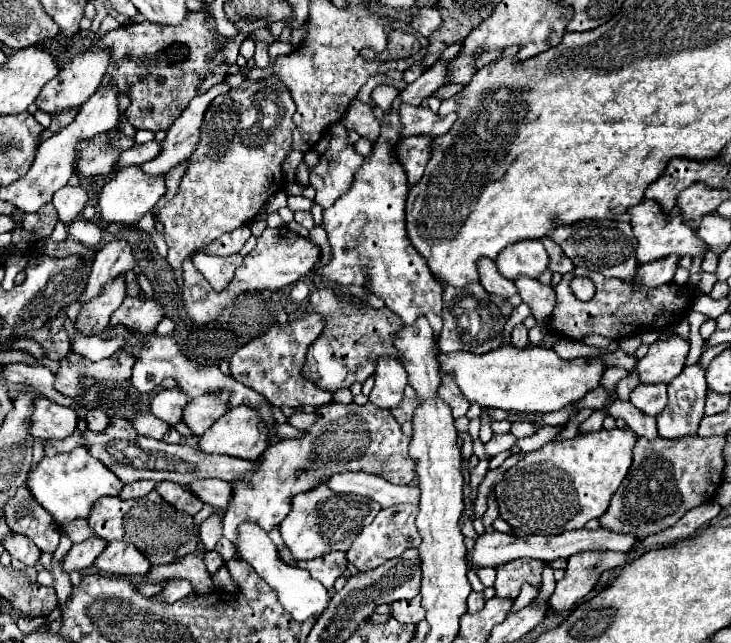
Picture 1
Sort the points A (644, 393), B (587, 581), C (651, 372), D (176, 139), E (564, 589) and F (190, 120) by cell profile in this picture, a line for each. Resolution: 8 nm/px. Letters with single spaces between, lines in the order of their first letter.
A
B E
C
D F

